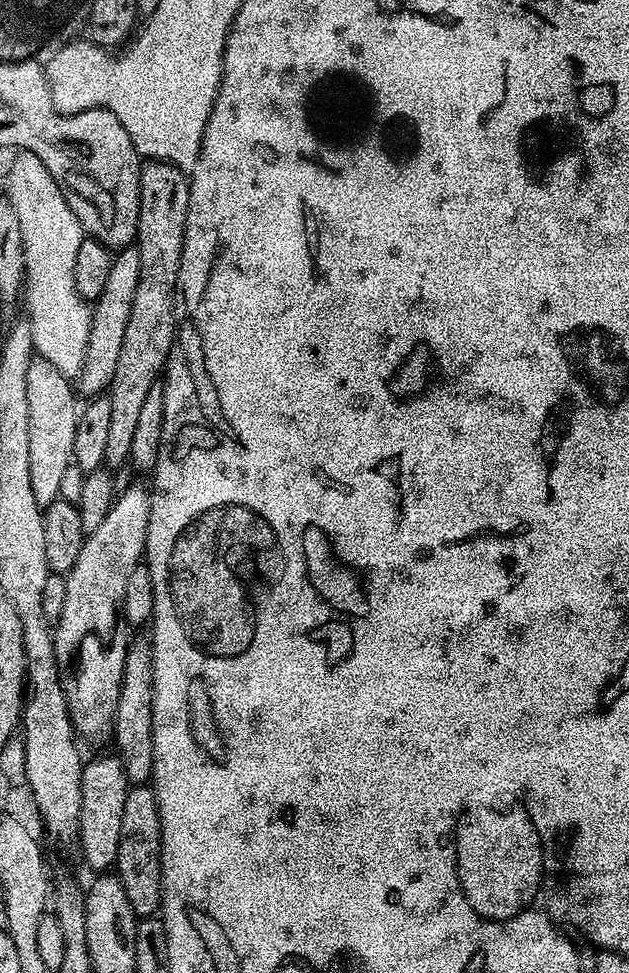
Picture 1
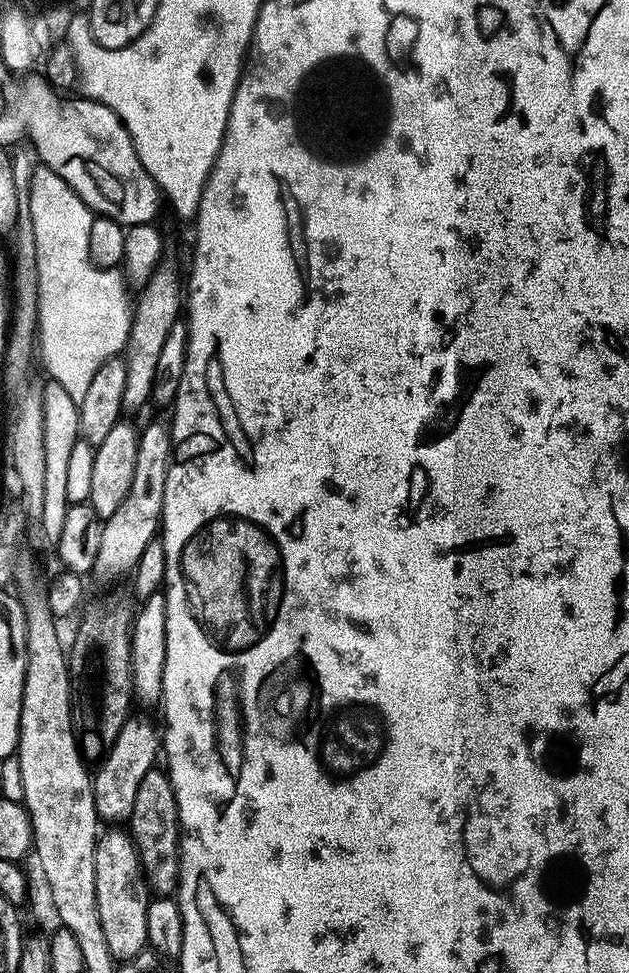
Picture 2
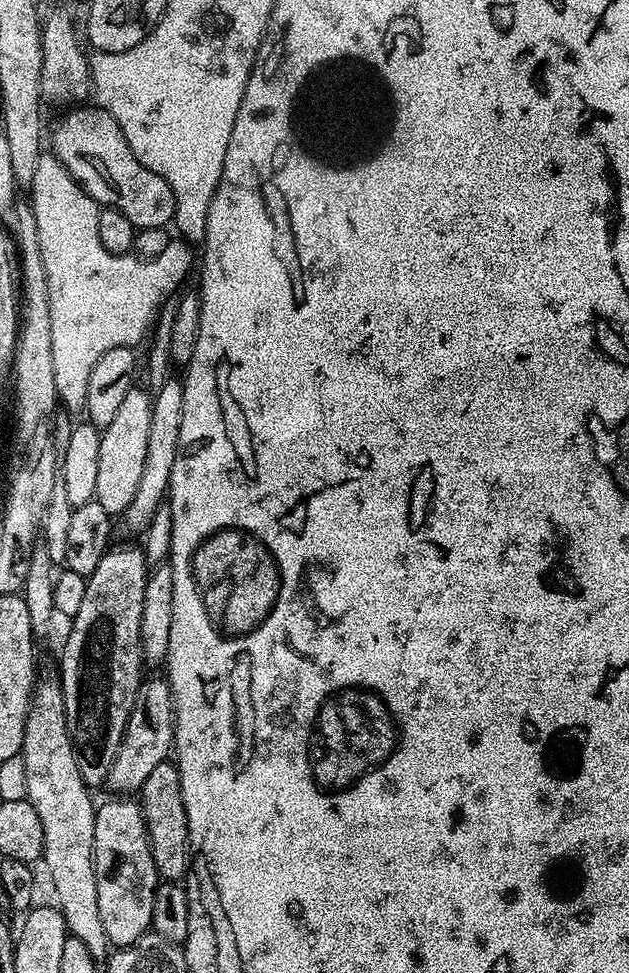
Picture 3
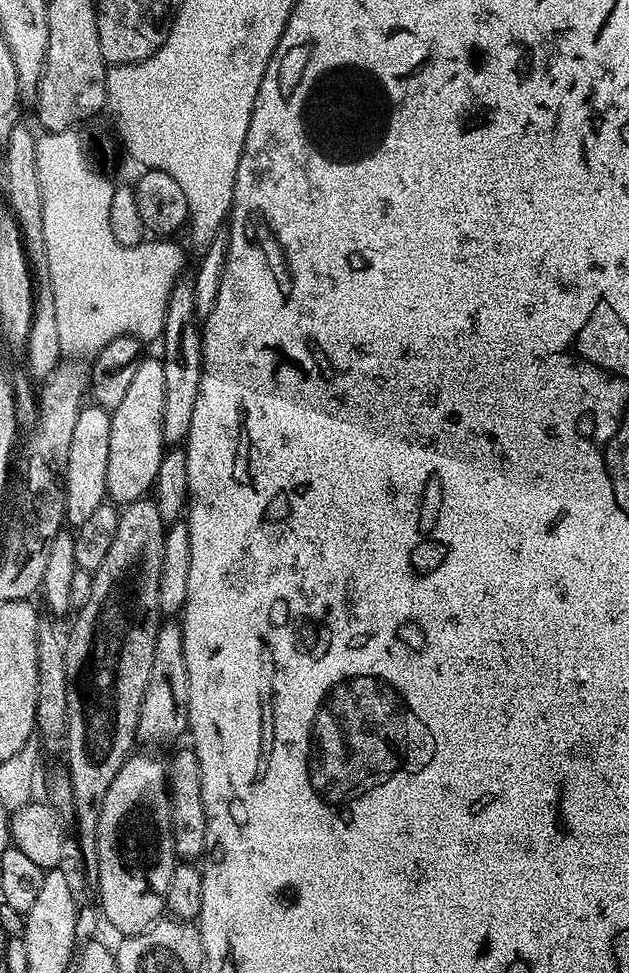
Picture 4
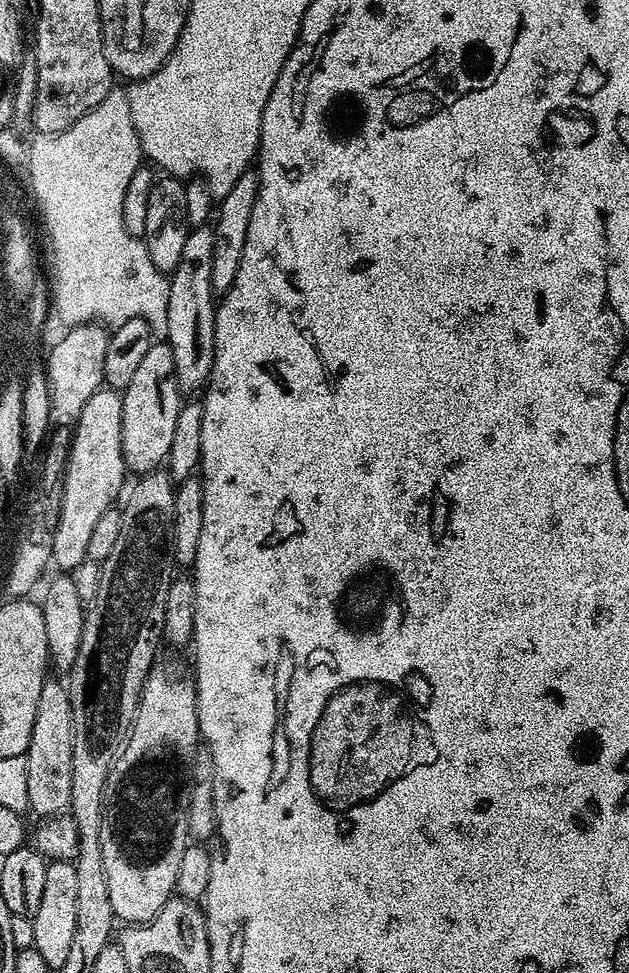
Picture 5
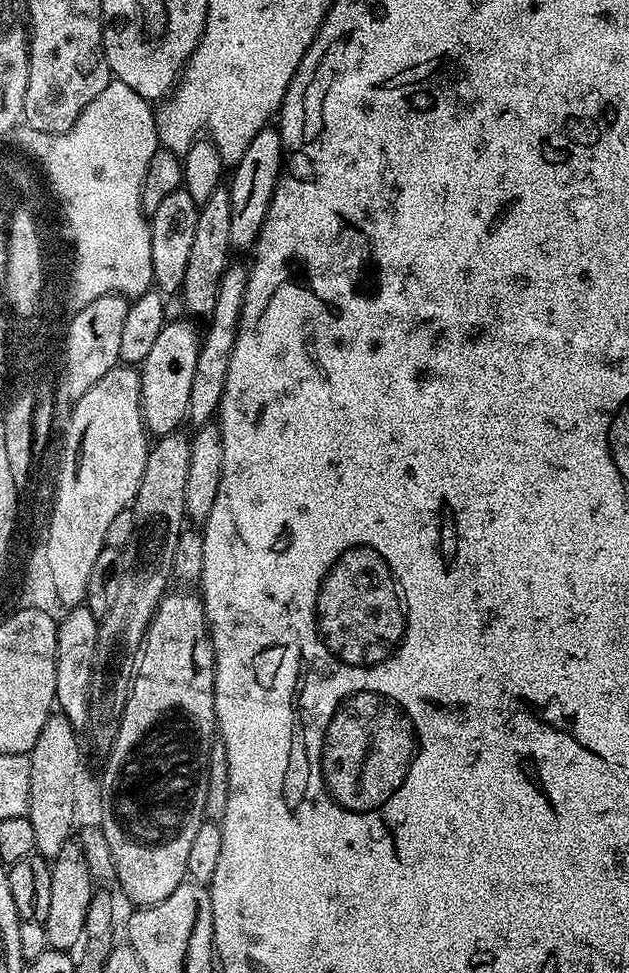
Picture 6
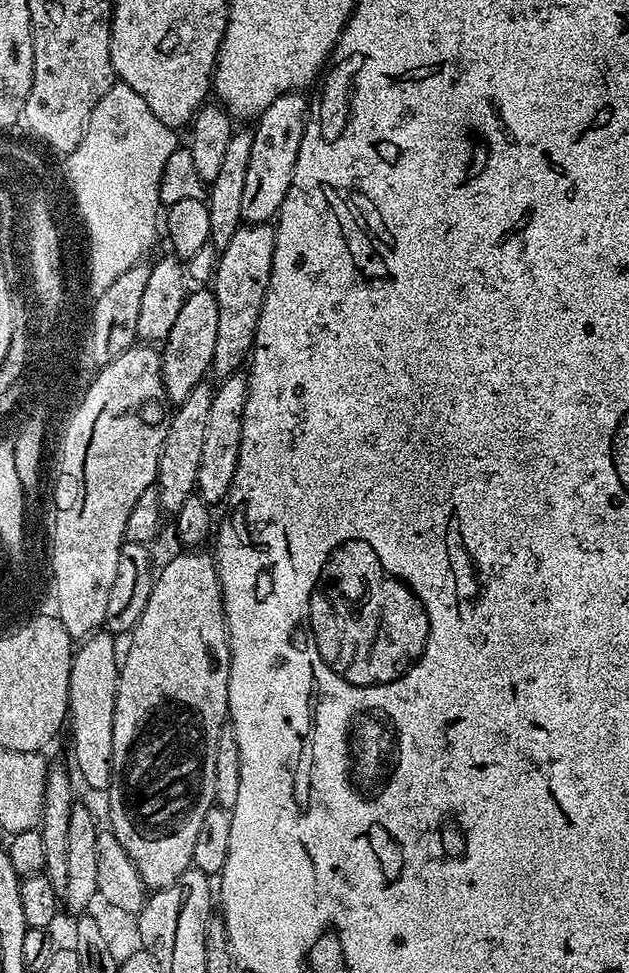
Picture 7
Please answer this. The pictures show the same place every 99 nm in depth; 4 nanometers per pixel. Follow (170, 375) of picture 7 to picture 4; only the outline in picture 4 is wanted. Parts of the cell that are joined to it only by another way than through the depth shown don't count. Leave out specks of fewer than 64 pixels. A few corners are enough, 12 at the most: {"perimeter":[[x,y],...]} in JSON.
{"perimeter":[[141,359],[110,415],[107,499],[153,491],[166,445],[162,359]]}

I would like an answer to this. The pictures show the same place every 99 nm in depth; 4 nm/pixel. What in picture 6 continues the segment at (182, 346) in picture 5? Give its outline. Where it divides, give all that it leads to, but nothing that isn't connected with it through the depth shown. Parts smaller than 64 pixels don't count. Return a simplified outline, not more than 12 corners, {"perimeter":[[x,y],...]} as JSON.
{"perimeter":[[230,194],[199,205],[179,295],[189,317],[211,317],[233,251]]}

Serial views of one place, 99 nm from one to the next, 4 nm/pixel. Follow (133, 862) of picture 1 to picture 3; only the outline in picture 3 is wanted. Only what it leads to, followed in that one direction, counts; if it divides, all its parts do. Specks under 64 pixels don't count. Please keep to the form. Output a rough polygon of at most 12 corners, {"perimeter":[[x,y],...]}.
{"perimeter":[[163,760],[138,803],[161,881],[192,871],[180,771]]}

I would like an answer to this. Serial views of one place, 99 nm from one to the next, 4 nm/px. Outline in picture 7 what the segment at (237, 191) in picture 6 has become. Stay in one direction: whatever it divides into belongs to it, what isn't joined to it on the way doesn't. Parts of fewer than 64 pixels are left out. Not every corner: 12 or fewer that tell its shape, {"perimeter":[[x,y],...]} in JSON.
{"perimeter":[[274,98],[251,129],[244,224],[269,223],[290,190],[310,104]]}

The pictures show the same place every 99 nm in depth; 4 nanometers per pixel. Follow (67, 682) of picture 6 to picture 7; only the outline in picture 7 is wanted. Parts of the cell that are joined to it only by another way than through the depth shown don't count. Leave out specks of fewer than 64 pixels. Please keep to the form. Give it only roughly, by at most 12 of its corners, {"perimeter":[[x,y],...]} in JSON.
{"perimeter":[[97,630],[72,654],[67,727],[88,788],[112,777],[120,660]]}

